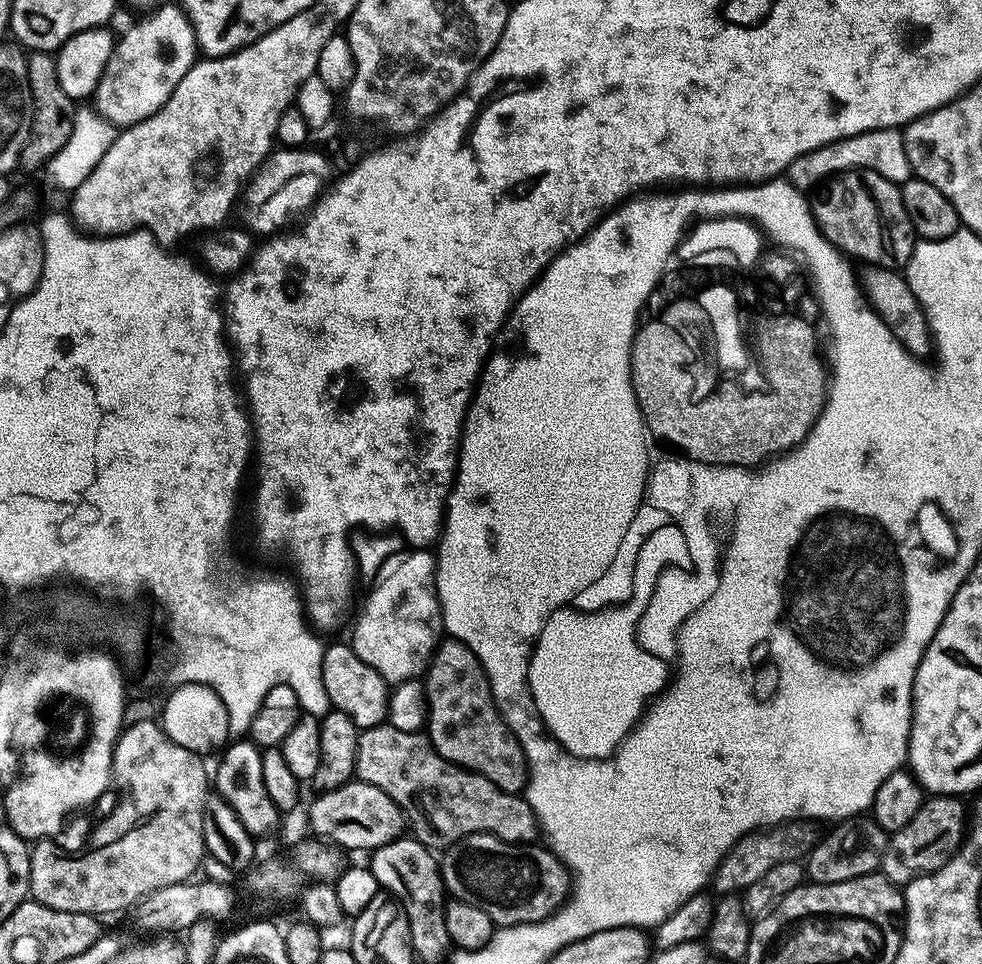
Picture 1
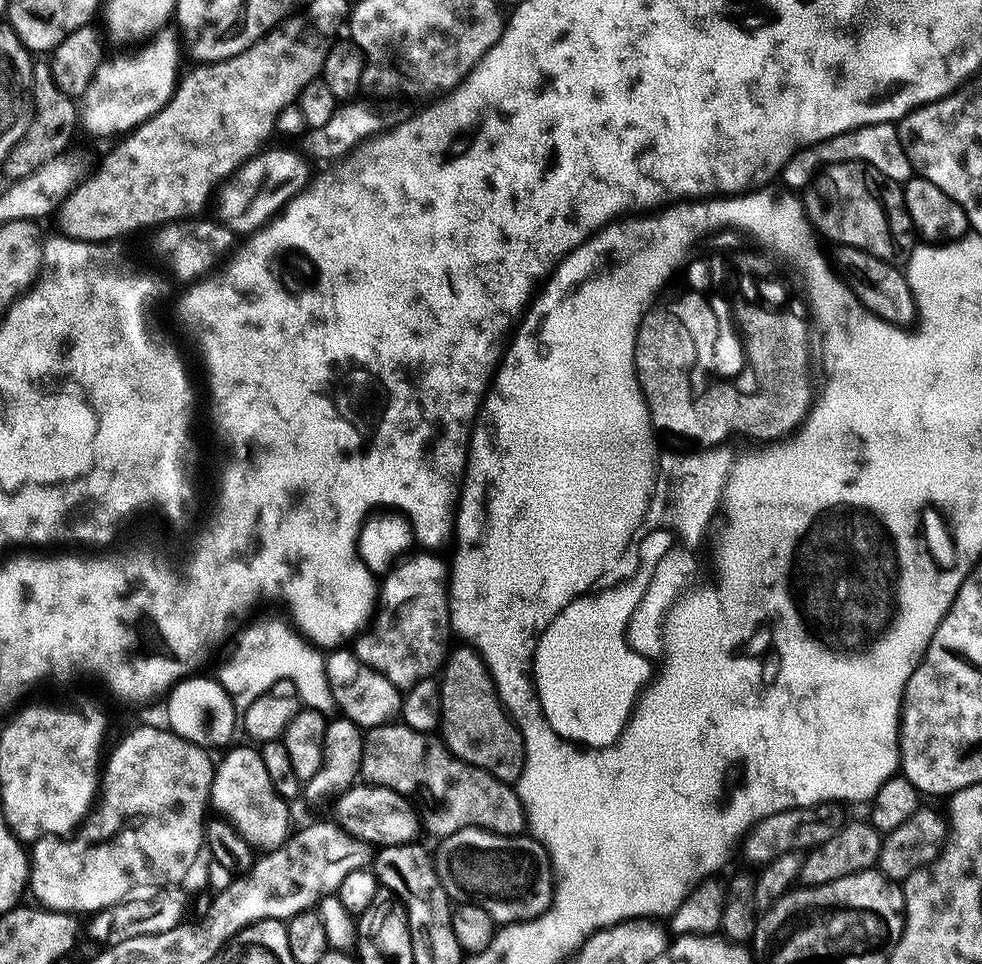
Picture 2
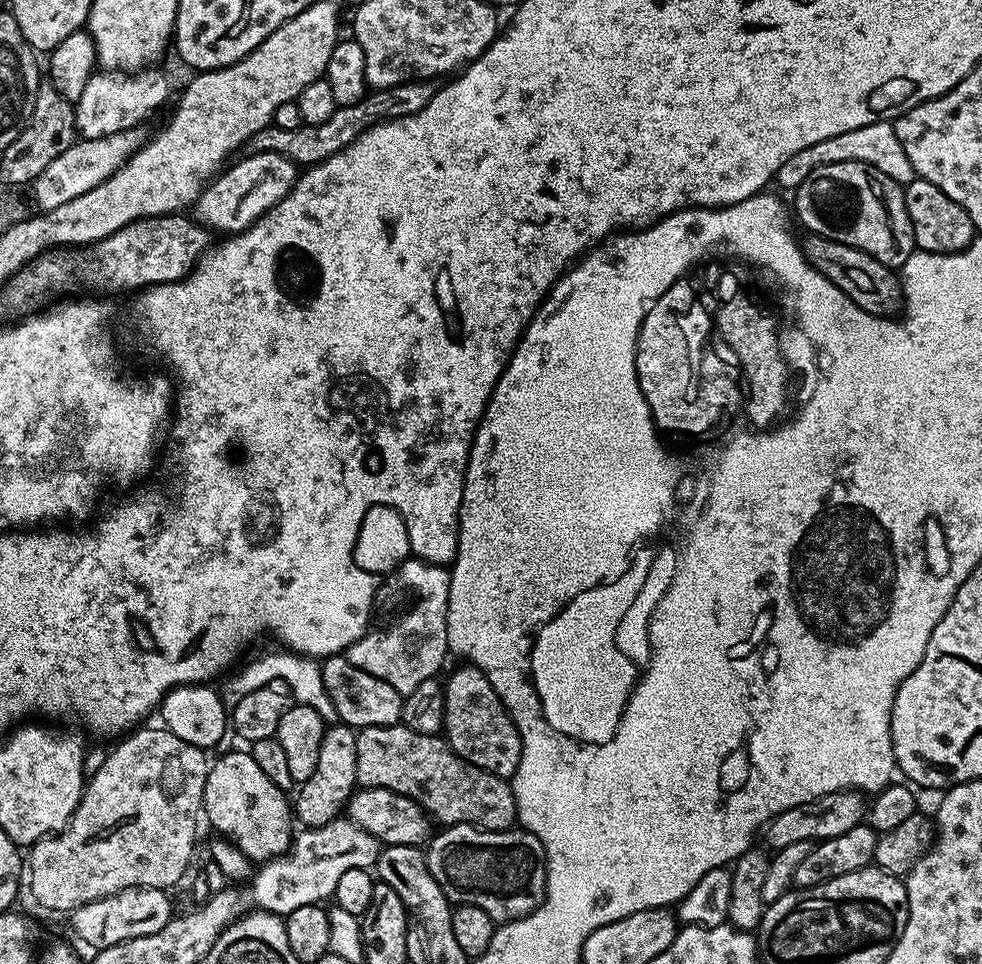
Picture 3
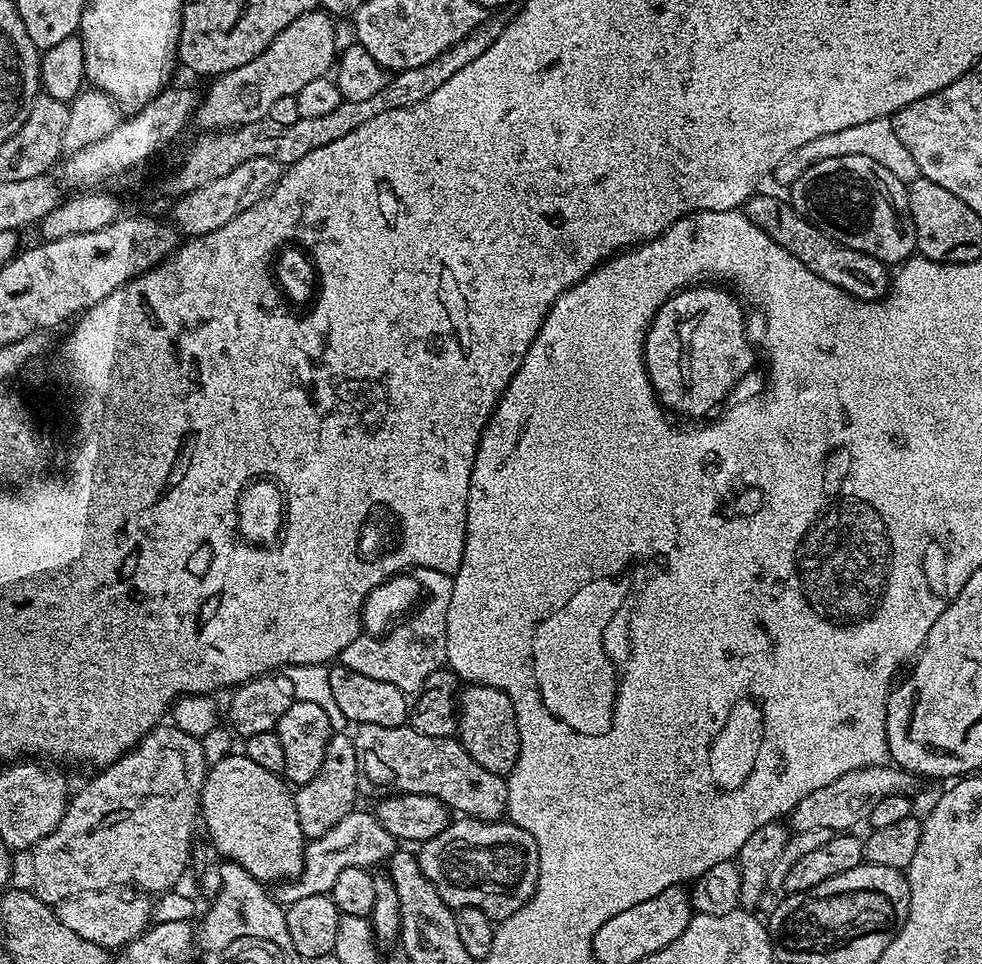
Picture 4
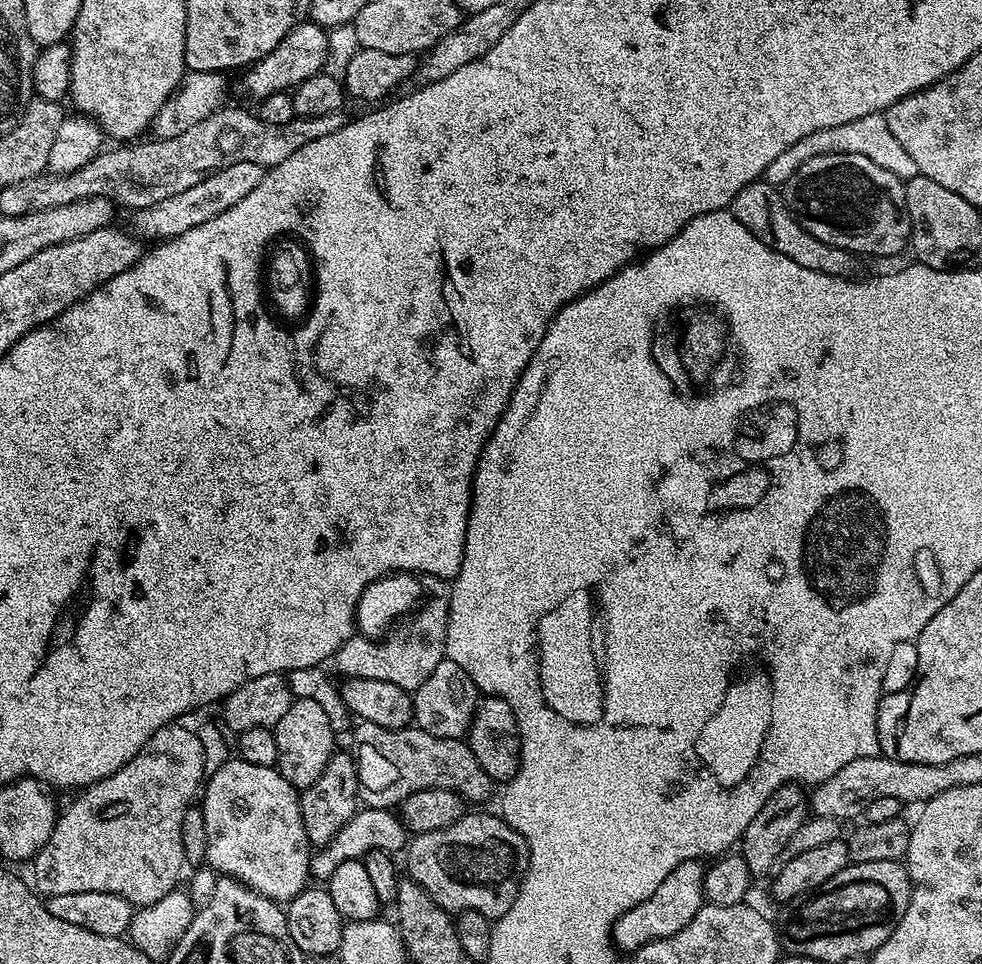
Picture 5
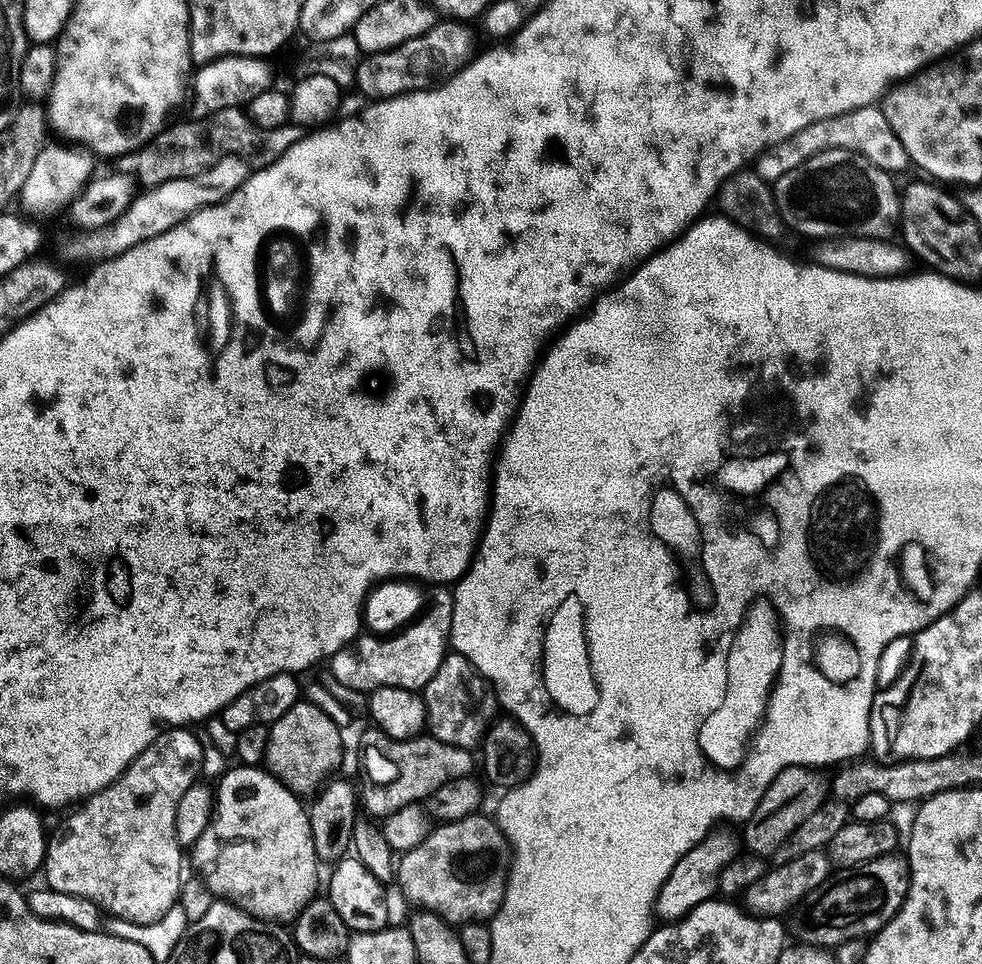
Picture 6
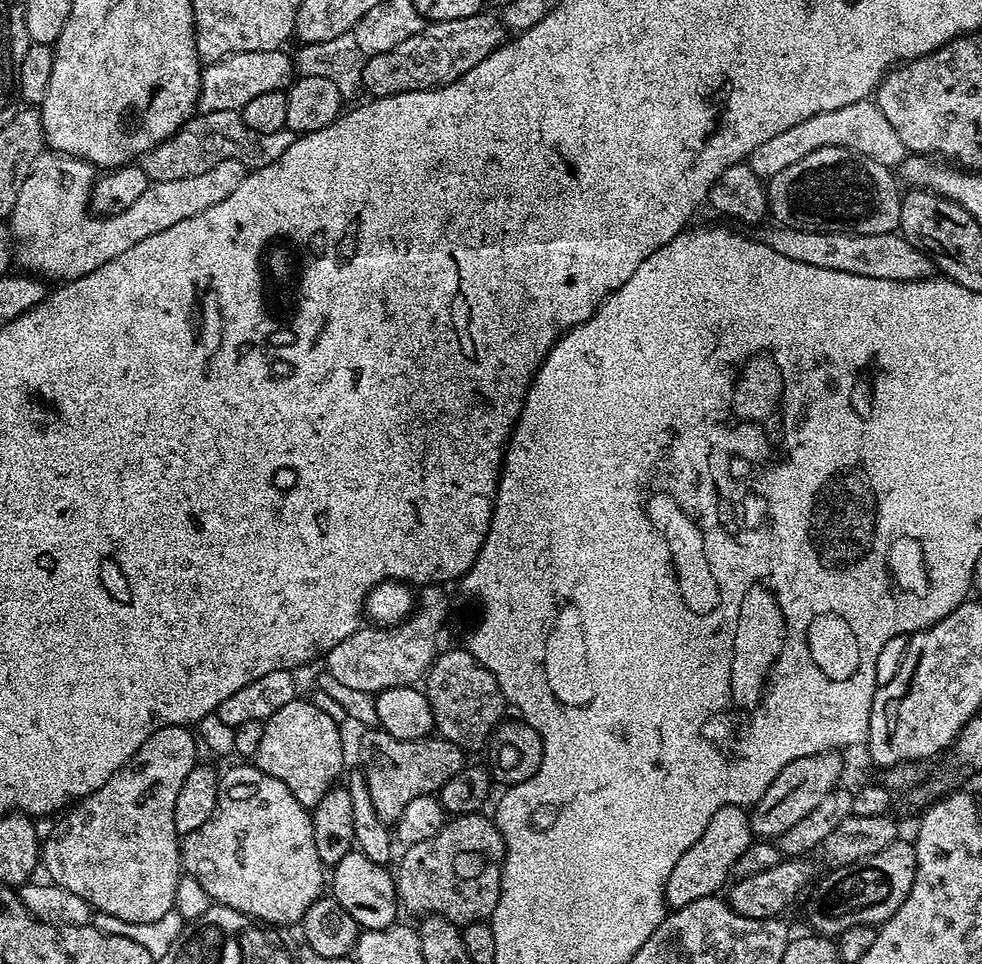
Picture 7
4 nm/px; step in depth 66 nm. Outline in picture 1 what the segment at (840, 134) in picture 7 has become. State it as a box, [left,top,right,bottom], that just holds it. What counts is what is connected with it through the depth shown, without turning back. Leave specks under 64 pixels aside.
[786,128,912,193]

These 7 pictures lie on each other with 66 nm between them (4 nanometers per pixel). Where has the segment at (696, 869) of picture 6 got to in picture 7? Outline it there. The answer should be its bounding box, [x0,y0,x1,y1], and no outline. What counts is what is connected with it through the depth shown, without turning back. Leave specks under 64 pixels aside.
[664,804,753,910]

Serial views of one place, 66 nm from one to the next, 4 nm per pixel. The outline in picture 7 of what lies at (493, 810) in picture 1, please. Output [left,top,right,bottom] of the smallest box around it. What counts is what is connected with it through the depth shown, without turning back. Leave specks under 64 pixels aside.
[363,730,466,822]

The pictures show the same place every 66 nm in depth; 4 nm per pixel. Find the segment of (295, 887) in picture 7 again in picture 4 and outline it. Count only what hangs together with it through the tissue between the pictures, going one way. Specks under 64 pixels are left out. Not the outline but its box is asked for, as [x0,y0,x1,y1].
[200,754,304,882]

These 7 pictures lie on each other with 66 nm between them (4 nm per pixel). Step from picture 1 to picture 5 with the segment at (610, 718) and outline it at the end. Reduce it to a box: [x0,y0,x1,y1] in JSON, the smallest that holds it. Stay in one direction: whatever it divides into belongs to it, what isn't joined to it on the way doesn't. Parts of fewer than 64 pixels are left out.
[540,592,604,722]

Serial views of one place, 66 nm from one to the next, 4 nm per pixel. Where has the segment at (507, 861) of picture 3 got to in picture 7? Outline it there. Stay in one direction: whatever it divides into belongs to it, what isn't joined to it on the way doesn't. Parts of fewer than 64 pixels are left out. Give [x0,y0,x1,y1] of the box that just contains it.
[394,814,504,926]

